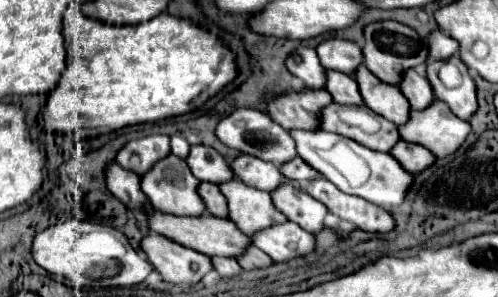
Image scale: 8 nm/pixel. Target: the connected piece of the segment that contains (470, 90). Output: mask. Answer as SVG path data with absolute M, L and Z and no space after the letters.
M452 56L448 62L456 64L464 76L464 82L458 86L458 88L446 88L440 78L438 78L438 70L440 70L440 62L428 62L426 66L426 78L430 80L432 84L432 90L436 94L438 100L446 102L450 106L450 110L462 118L462 120L470 120L472 114L478 110L478 98L476 98L476 84L474 80L470 78L468 74L468 68L466 64L458 58L458 56Z

